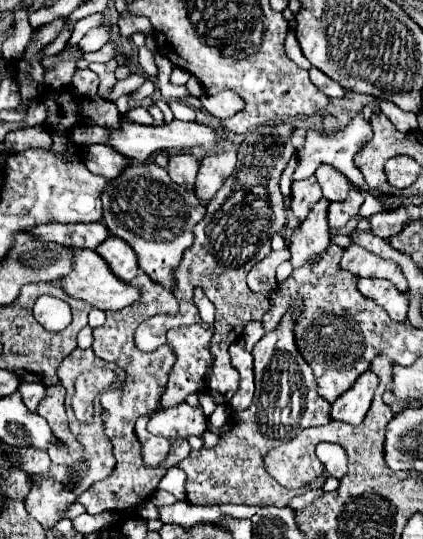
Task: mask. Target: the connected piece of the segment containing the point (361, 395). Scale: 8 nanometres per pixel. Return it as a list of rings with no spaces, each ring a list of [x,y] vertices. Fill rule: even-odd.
[[[373,372],[361,374],[361,378],[351,386],[351,390],[341,394],[341,398],[333,402],[331,418],[353,424],[353,426],[361,424],[373,402],[375,388],[377,388],[377,374]]]

